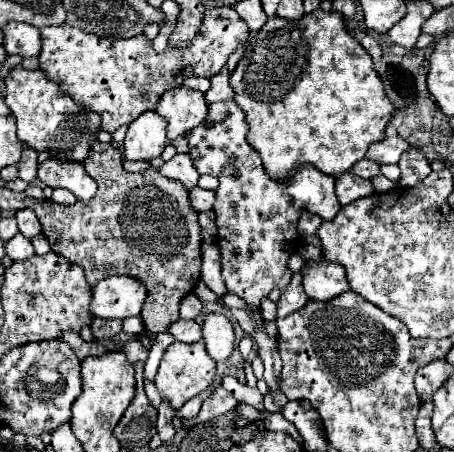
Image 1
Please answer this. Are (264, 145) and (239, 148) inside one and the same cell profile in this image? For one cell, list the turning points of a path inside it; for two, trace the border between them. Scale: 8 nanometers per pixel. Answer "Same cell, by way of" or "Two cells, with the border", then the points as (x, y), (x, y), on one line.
Two cells, with the border (242, 108), (249, 126), (246, 136), (248, 144), (258, 152), (266, 172), (273, 179), (286, 179)

